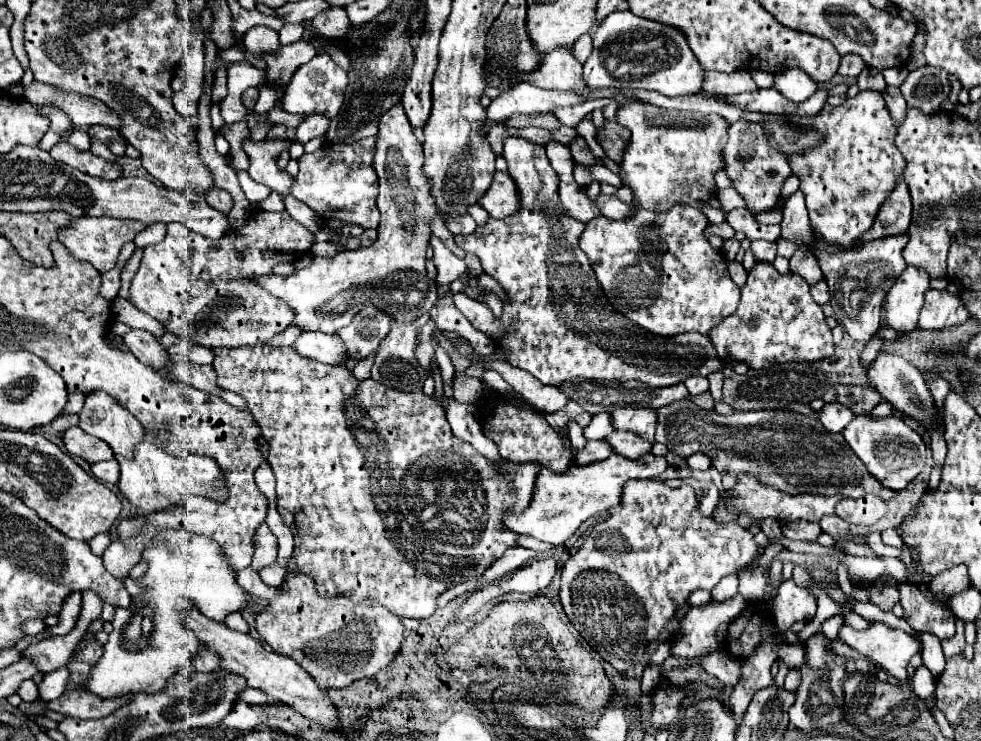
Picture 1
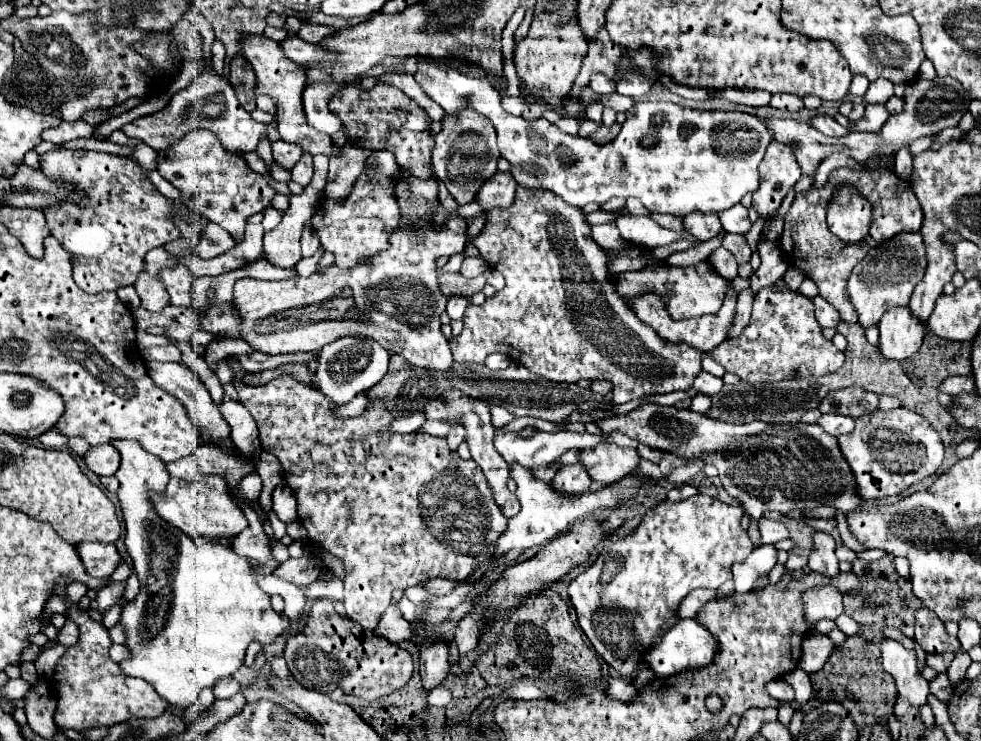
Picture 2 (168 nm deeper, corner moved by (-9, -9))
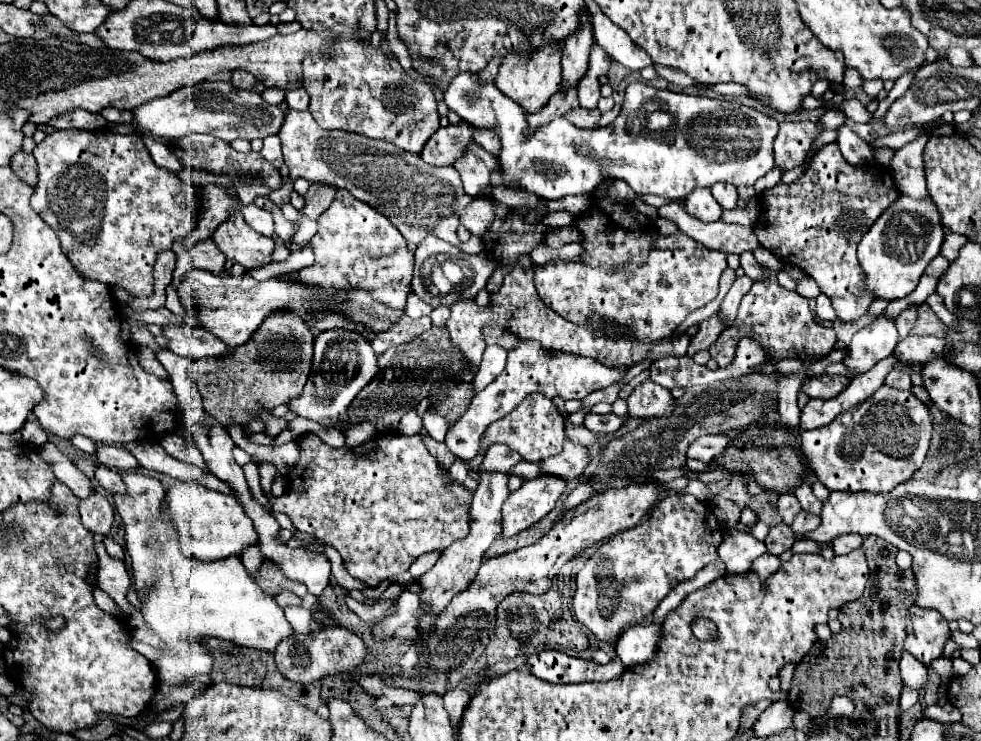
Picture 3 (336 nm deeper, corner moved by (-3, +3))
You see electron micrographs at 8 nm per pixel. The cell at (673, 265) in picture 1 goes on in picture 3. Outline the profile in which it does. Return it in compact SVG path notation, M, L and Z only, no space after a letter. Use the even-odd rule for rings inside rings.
M695 189L687 199L685 199L687 207L691 207L691 215L709 223L709 221L719 221L723 209L719 207L719 203L713 199L709 189Z

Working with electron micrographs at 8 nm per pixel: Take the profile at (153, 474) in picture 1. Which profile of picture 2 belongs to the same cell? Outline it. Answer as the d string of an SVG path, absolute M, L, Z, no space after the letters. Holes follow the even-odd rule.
M207 475L197 481L171 477L165 493L151 493L151 505L161 519L165 519L173 527L181 529L183 533L195 539L201 537L219 539L237 535L243 529L247 529L247 517L231 499L231 495L225 491L225 481L219 475Z

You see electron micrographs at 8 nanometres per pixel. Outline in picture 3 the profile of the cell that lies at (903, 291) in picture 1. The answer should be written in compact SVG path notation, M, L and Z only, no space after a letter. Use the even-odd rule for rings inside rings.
M879 315L871 327L857 331L847 347L843 357L843 365L851 371L851 375L863 375L883 357L895 351L899 335L895 331L893 319Z

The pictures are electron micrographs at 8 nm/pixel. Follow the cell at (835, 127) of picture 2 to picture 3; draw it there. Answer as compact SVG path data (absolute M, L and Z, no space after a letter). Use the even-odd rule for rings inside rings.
M847 125L837 129L837 143L839 143L839 149L841 149L843 157L847 159L847 163L859 165L859 167L875 163L875 155L873 155L873 149L869 147L869 143L863 141L857 133L853 133Z

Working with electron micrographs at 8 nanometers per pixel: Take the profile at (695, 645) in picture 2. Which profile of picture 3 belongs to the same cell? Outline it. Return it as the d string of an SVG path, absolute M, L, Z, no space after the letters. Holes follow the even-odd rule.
M633 625L625 629L617 643L615 651L623 665L631 667L635 663L643 663L655 655L655 643L659 641L659 625Z

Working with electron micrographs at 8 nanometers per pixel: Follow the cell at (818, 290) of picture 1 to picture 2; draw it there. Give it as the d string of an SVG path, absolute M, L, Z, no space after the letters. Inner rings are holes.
M815 297L813 299L815 303L815 315L817 315L817 321L821 323L821 327L837 327L839 323L839 315L837 315L837 309L833 305L829 305L823 297Z

